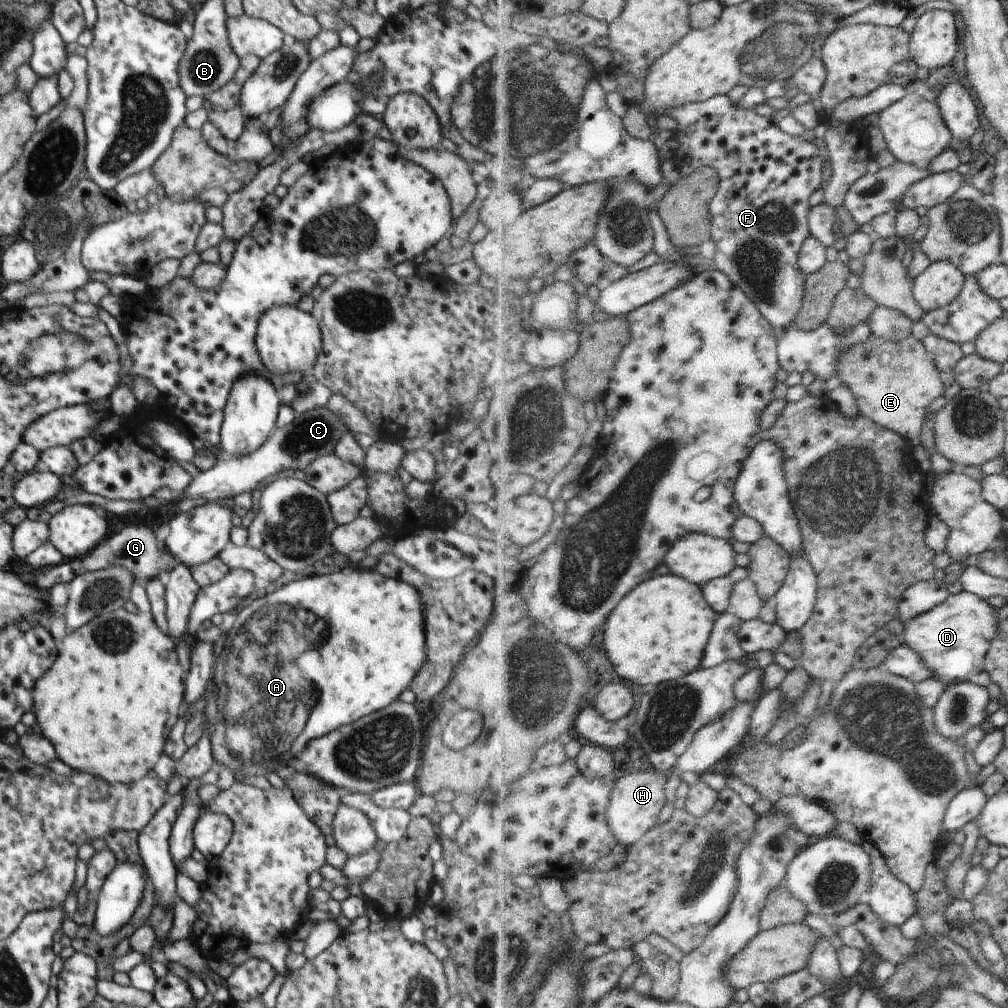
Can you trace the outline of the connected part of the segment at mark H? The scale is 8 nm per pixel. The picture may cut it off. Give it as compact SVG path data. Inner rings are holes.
M652 769L651 772L629 774L618 781L608 810L608 822L620 844L636 845L659 824L668 805L668 780L662 771Z

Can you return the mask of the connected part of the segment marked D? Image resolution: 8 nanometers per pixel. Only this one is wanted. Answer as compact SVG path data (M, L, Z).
M970 592L952 594L944 603L918 616L905 626L904 644L920 652L928 668L947 686L970 682L985 670L985 657L992 638L998 634L998 620L994 608Z

